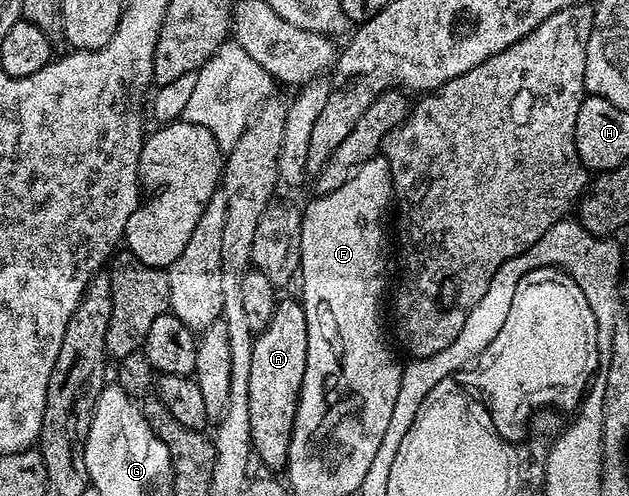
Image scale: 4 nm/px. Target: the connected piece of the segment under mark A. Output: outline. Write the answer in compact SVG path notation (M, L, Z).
M278 299L271 322L256 333L251 350L251 410L252 455L269 468L284 469L289 462L291 434L303 386L303 370L307 366L307 314L300 299Z

